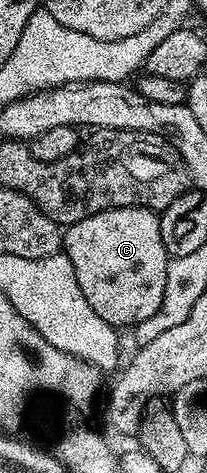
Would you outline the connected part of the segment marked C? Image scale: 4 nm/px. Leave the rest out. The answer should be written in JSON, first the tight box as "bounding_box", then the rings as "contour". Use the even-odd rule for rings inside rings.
{"bounding_box":[62,208,170,330],"contour":[[[107,208],[82,222],[67,225],[62,232],[62,252],[70,258],[78,286],[86,294],[86,302],[94,306],[94,314],[113,328],[123,330],[131,324],[144,324],[164,304],[164,295],[170,292],[168,263],[170,257],[162,242],[159,215],[150,208]]]}

